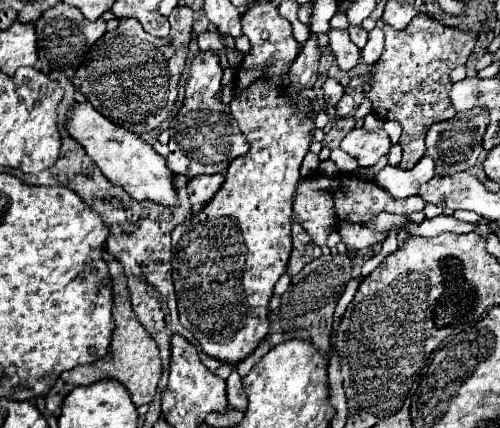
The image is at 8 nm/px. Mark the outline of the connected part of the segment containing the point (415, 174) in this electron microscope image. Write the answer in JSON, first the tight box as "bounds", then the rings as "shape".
{"bounds":[376,156,434,198],"shape":[[[424,156],[414,168],[404,170],[400,166],[386,166],[376,174],[376,184],[388,190],[394,198],[406,198],[418,194],[418,188],[434,176],[434,160]]]}

